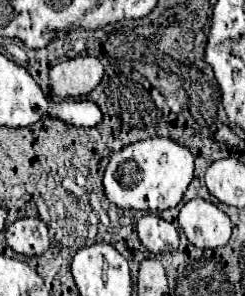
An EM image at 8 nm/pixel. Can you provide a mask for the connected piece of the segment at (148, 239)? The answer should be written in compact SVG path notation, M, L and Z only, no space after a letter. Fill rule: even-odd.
M147 214L137 222L137 234L141 244L153 254L173 252L179 246L177 228L155 214Z

